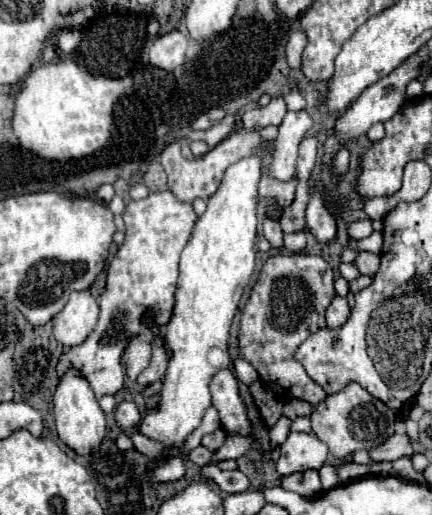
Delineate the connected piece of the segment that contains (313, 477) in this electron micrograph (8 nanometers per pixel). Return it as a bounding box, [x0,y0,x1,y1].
[281,472,321,496]

